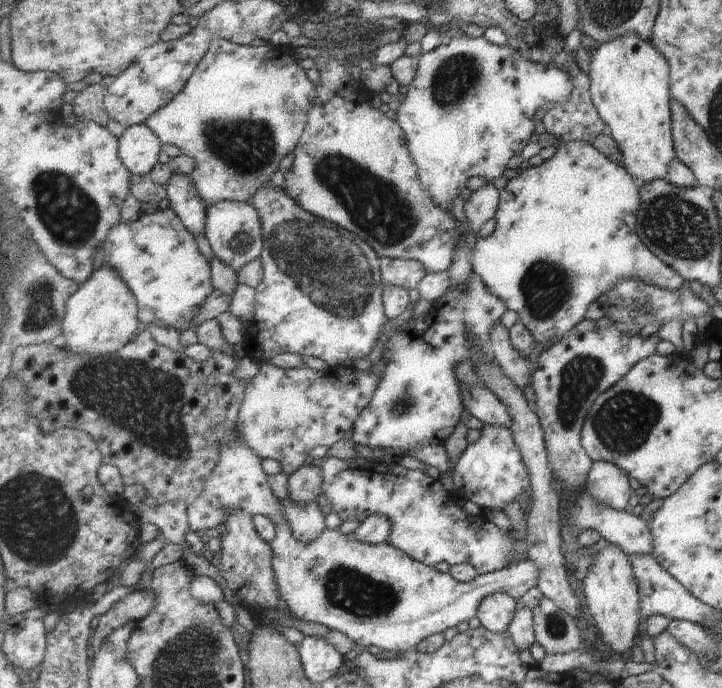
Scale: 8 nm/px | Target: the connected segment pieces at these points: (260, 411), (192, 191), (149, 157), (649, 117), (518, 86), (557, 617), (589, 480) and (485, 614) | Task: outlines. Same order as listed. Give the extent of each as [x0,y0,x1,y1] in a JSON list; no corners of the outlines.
[[238,362,382,476],[165,172,208,236],[119,124,163,174],[587,33,674,185],[397,36,572,212],[533,597,581,654],[584,461,632,511],[477,593,520,633]]

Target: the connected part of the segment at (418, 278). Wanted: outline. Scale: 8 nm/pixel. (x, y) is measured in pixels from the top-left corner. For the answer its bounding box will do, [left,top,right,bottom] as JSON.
[382,257,429,290]

